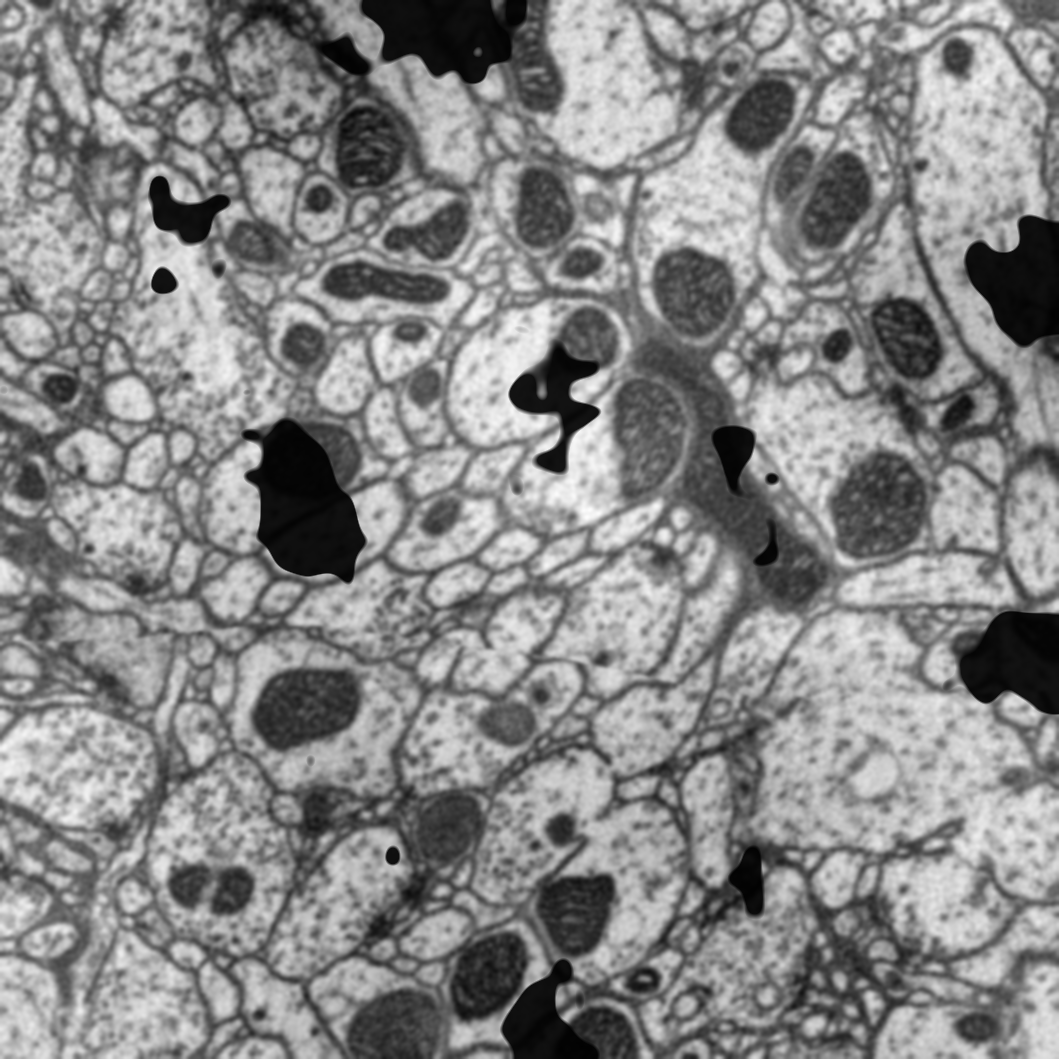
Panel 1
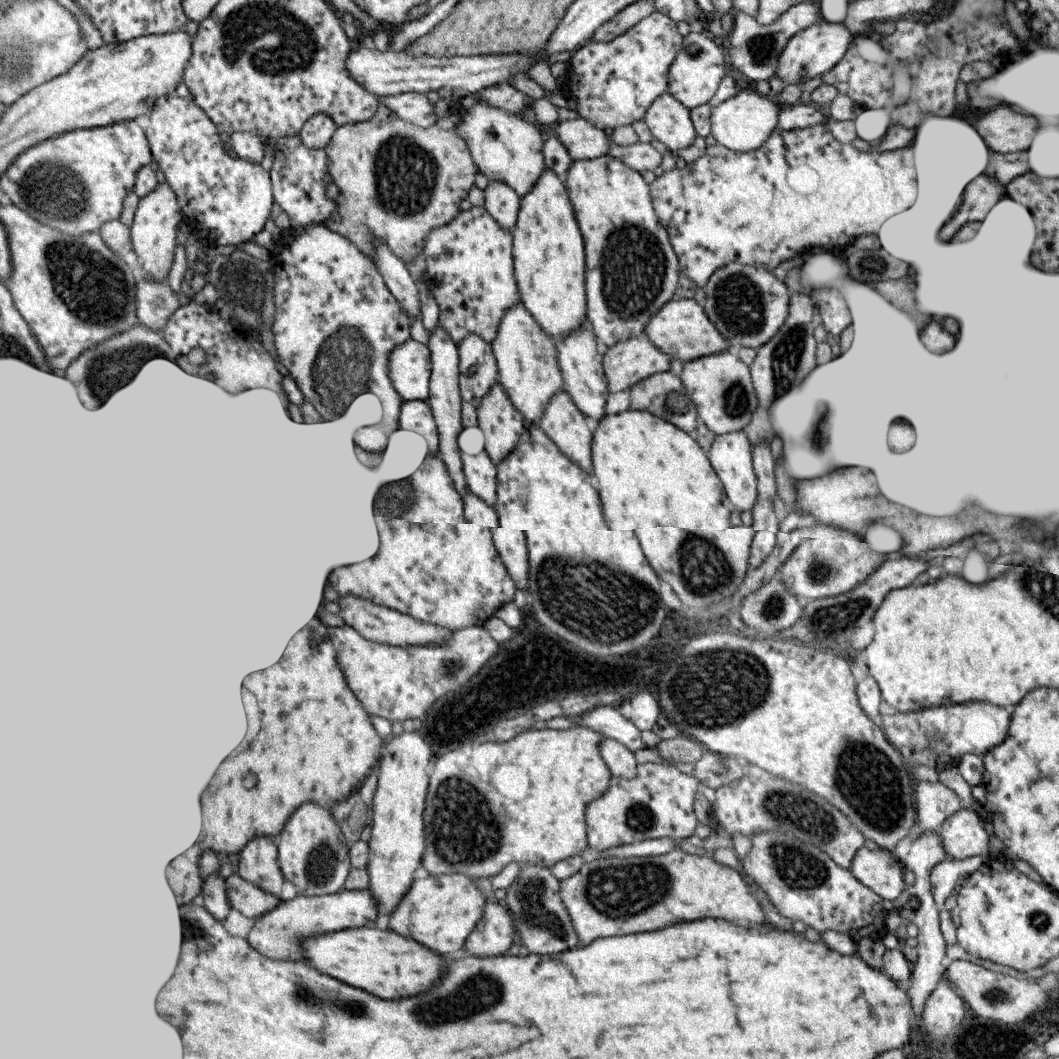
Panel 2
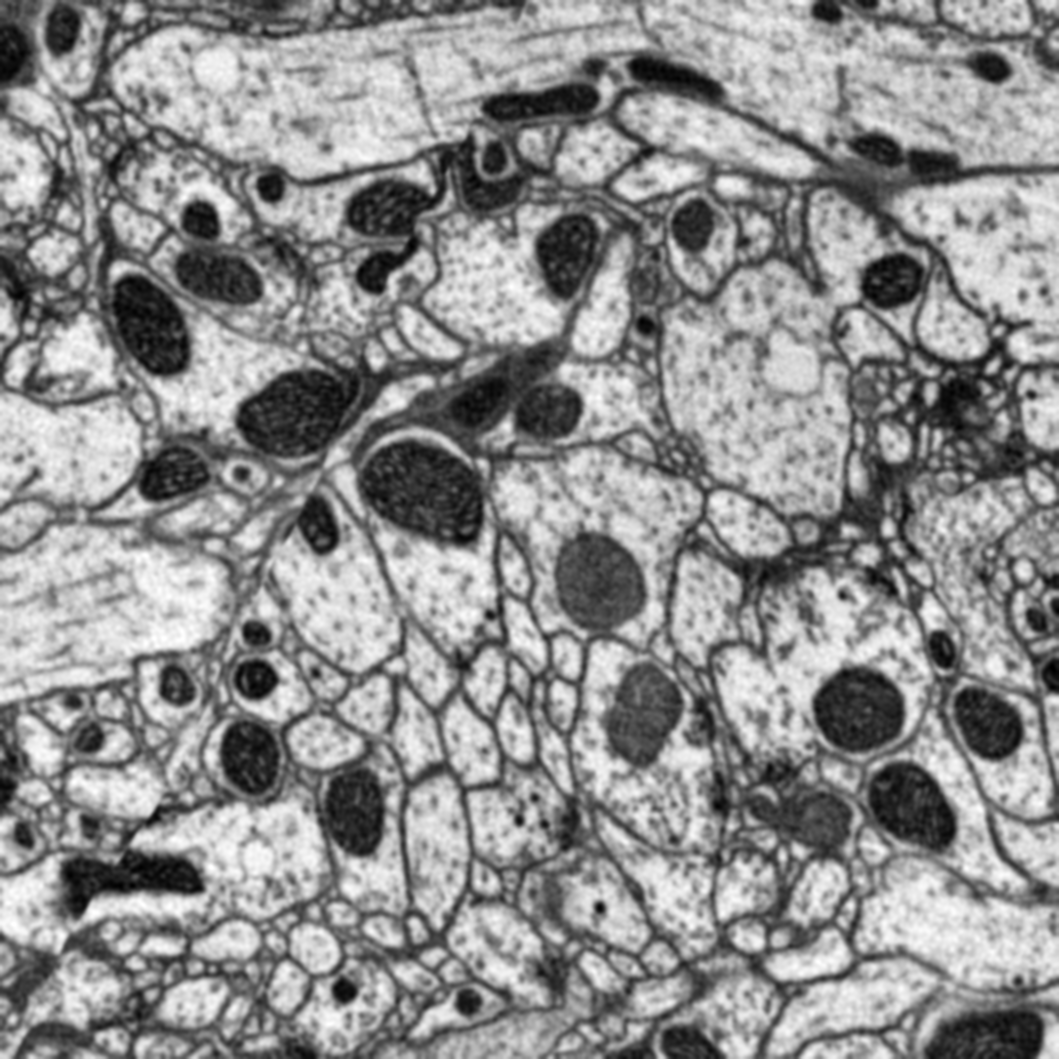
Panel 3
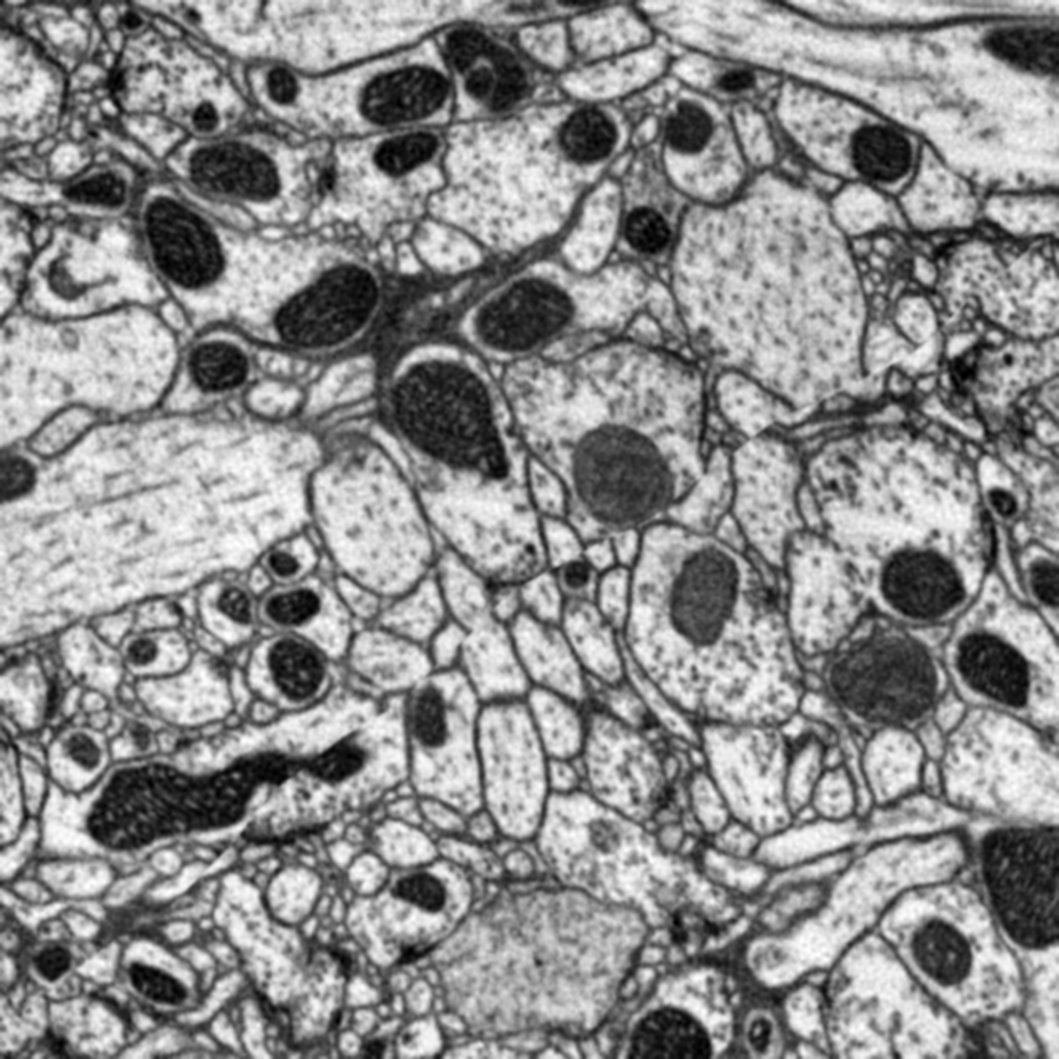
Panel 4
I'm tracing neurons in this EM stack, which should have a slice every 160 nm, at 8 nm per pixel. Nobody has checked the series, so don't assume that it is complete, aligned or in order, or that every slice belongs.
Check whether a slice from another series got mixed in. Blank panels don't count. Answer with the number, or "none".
none

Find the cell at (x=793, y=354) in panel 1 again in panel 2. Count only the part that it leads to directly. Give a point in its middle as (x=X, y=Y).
(x=621, y=762)

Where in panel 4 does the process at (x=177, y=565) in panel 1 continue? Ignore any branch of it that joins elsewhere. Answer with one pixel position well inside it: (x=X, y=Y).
(x=443, y=816)

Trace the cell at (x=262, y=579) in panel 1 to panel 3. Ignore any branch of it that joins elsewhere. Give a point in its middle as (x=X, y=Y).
(x=502, y=950)

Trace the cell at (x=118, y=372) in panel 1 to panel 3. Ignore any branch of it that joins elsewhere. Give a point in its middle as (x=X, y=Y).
(x=166, y=945)

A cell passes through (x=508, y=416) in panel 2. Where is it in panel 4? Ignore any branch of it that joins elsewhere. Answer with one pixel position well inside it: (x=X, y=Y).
(x=539, y=594)

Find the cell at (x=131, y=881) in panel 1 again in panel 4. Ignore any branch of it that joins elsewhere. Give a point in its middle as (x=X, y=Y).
(x=800, y=1008)

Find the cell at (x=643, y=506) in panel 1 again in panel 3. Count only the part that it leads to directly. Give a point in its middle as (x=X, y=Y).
(x=515, y=579)

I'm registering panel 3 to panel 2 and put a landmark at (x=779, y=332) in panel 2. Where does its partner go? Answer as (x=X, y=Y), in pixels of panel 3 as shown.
(x=208, y=737)

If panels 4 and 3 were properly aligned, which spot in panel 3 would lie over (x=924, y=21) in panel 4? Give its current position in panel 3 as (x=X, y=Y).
(x=931, y=151)

